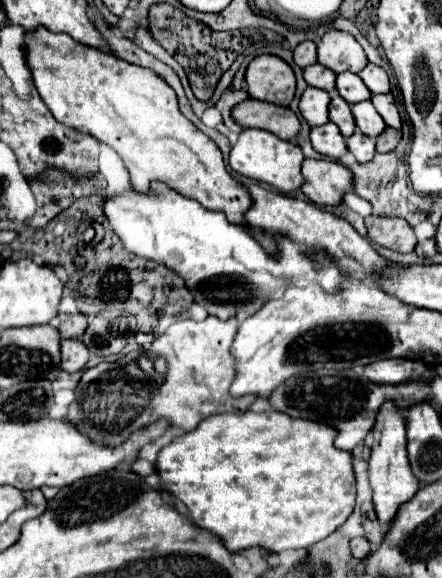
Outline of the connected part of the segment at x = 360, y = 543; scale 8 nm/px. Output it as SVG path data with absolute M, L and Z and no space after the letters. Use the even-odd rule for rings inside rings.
M358 536L358 538L352 538L352 540L350 540L350 550L352 550L352 556L354 556L356 560L364 560L364 558L370 554L372 546L370 546L370 542L368 542L366 538Z

